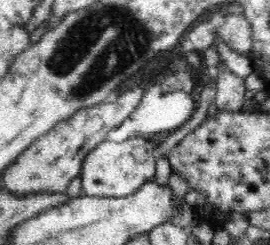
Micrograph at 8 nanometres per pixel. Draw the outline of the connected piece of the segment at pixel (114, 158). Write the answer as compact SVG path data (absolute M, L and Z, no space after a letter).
M127 138L123 142L113 142L105 139L99 146L93 148L81 166L79 177L82 180L82 194L90 197L119 198L137 192L145 182L156 178L155 160L150 154L145 154L145 160L135 158L135 146L138 140Z

